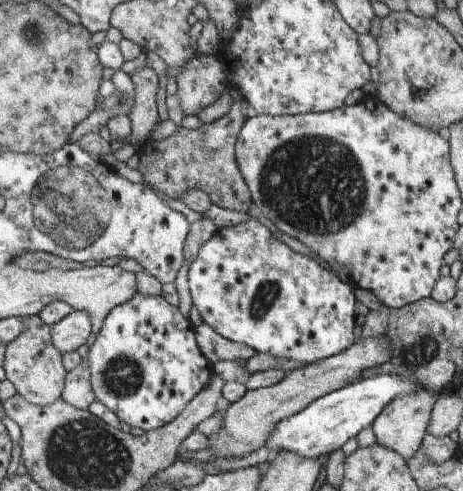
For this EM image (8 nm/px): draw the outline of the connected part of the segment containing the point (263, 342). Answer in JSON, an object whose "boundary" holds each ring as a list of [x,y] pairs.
{"boundary":[[[250,217],[244,224],[219,229],[215,236],[203,246],[202,252],[192,262],[188,272],[192,302],[198,308],[203,322],[209,324],[224,338],[245,344],[246,346],[252,346],[256,353],[266,352],[266,354],[272,354],[272,356],[286,356],[286,358],[299,361],[300,363],[315,363],[349,349],[354,344],[354,340],[358,338],[358,336],[354,336],[354,304],[356,304],[356,298],[354,298],[352,286],[348,286],[342,280],[338,280],[336,274],[330,272],[329,266],[321,266],[316,260],[312,260],[312,258],[304,256],[304,254],[298,253],[292,250],[292,248],[288,248],[284,242],[278,240],[272,233],[266,226],[262,226],[260,222]]]}

